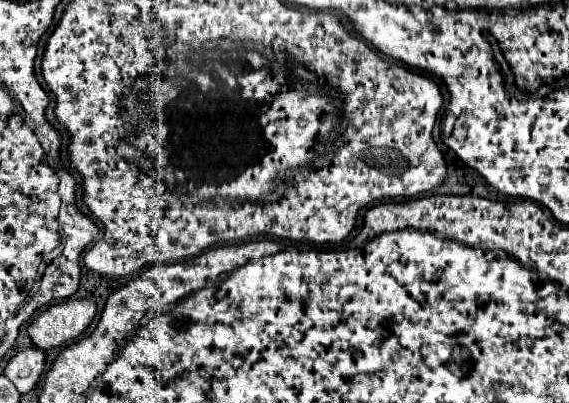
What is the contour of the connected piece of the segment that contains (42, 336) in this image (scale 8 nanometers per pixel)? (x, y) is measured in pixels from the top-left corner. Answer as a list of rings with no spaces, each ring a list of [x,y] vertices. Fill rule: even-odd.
[[[65,300],[43,310],[27,330],[37,348],[49,350],[77,338],[91,324],[93,316],[93,300]]]

